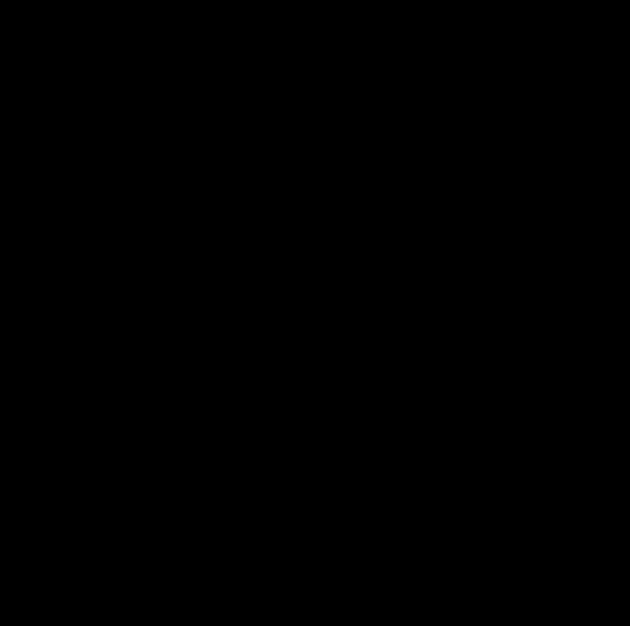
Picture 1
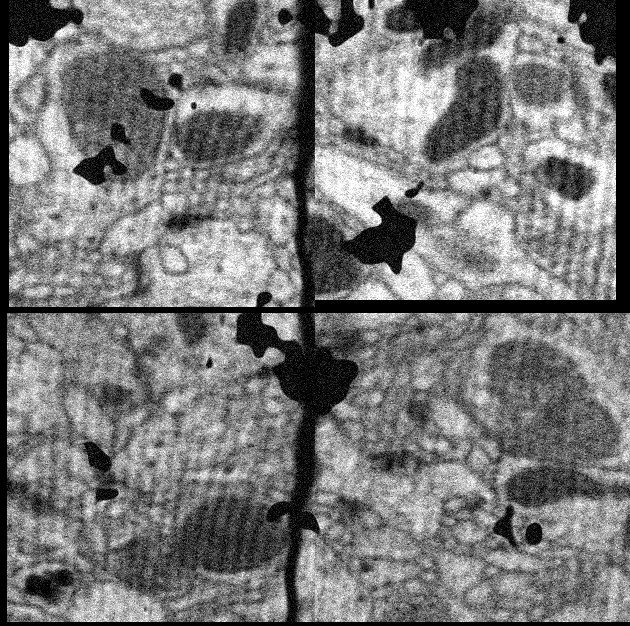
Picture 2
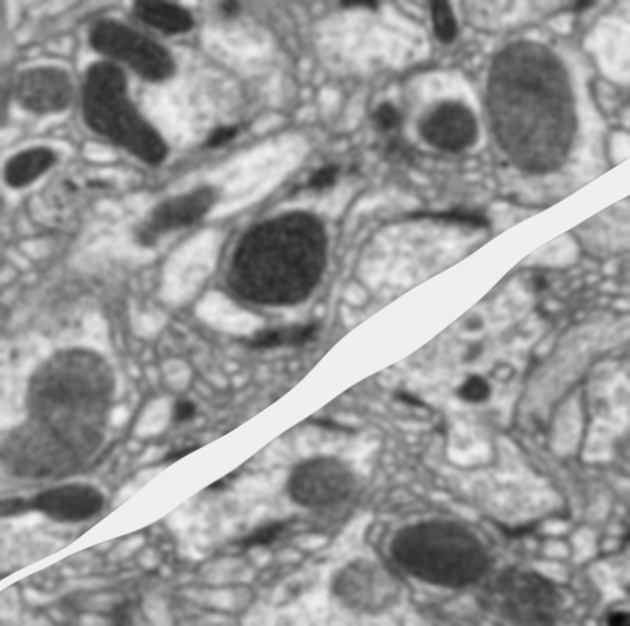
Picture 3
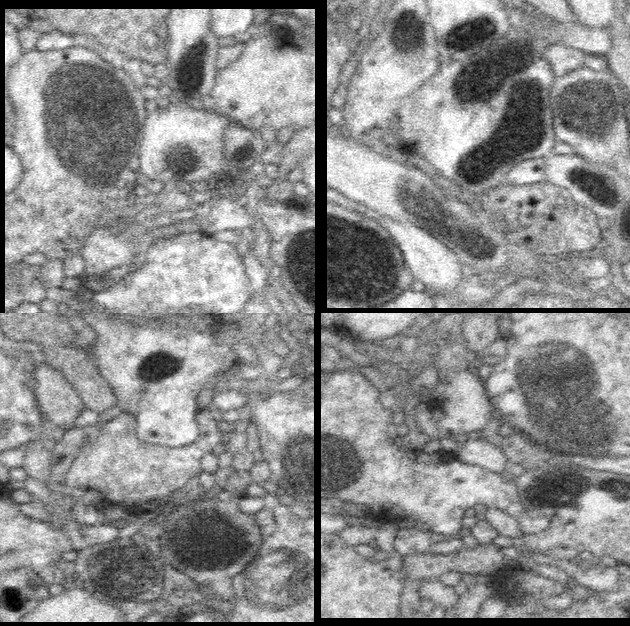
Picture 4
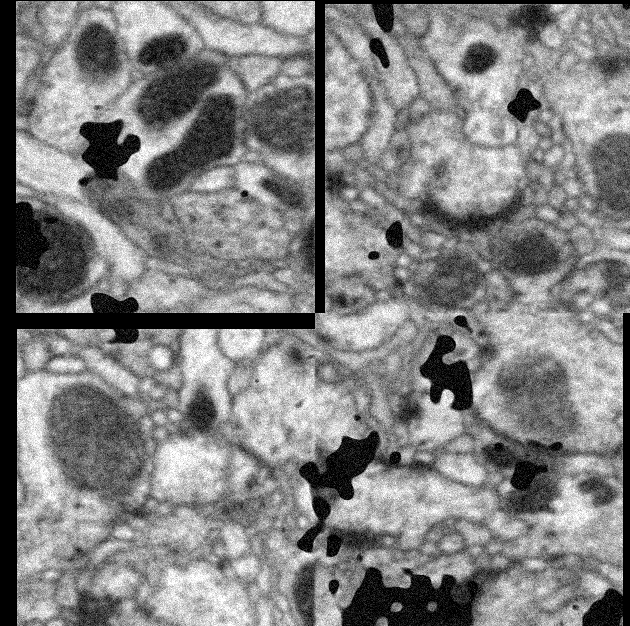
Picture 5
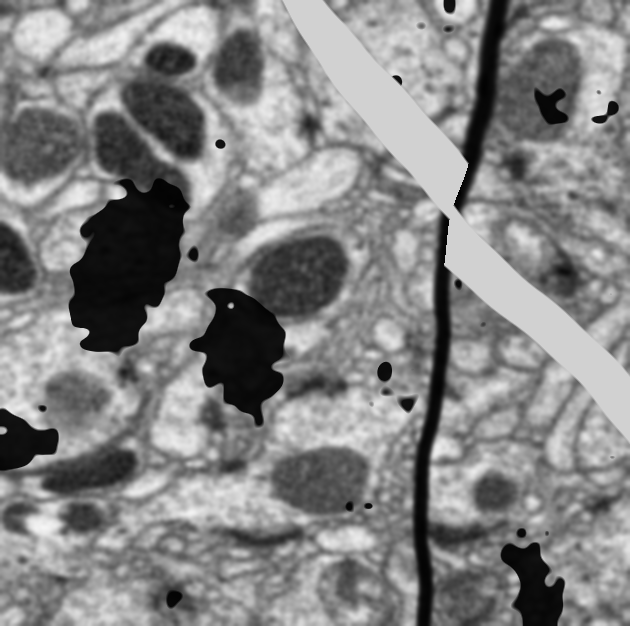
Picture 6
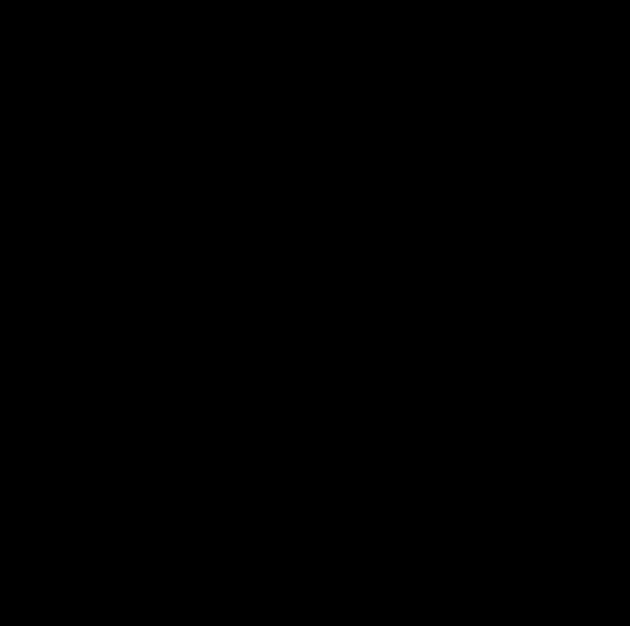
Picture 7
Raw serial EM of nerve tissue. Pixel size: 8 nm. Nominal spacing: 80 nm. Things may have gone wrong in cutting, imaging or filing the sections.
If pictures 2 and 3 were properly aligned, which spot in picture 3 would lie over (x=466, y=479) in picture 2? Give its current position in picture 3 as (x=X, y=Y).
(x=131, y=483)

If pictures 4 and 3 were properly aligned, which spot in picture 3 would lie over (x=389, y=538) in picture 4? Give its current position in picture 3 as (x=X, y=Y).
(x=258, y=565)

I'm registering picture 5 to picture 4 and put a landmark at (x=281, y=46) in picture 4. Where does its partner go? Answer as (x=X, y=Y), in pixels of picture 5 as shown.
(x=296, y=365)

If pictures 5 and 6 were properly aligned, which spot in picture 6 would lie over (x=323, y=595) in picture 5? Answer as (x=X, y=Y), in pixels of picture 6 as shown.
(x=302, y=587)

